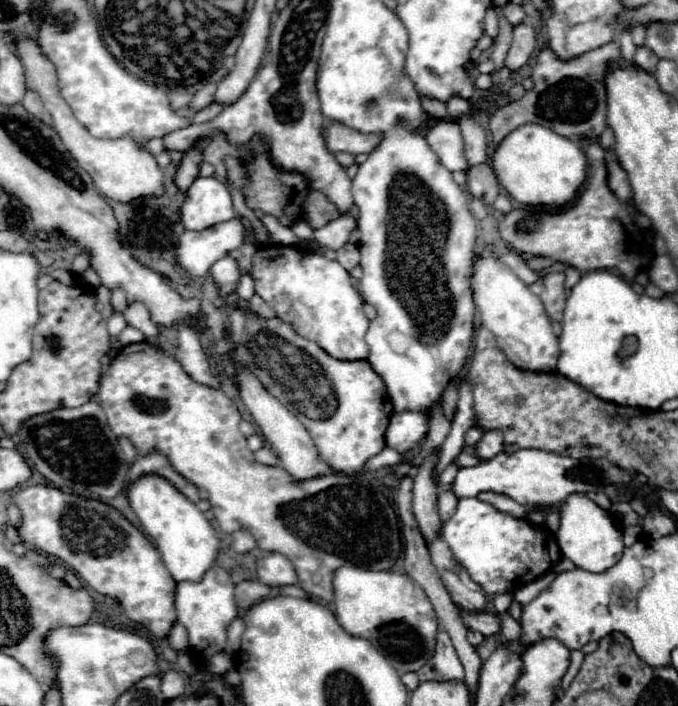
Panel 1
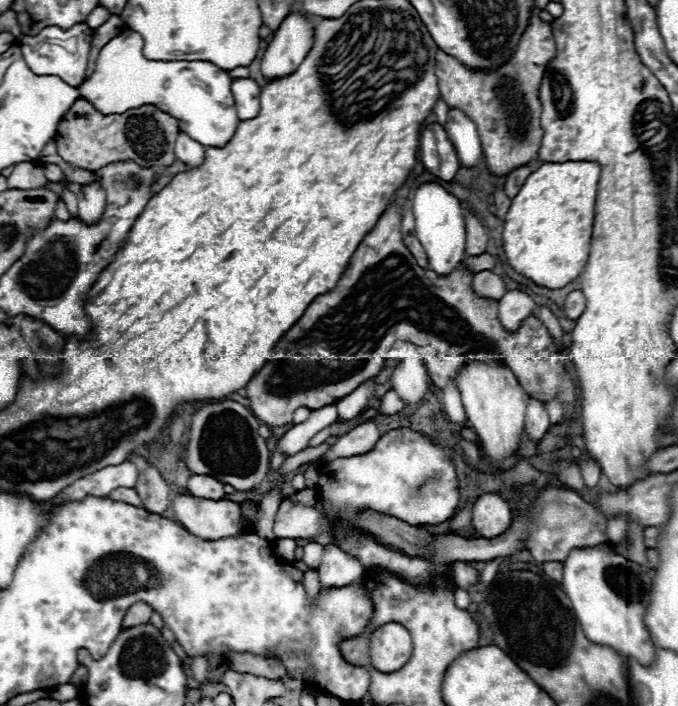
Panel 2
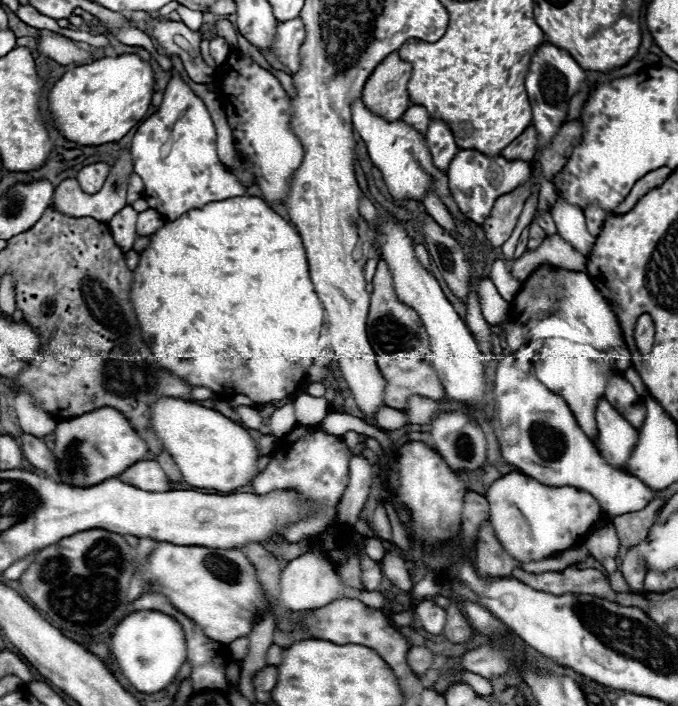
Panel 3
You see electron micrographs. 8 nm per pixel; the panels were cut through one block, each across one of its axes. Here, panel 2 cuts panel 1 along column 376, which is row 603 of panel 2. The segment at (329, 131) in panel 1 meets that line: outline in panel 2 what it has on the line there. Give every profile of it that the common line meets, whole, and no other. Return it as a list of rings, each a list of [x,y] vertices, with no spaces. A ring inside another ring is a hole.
[[[136,602],[128,608],[124,620],[122,620],[122,628],[132,628],[132,626],[138,626],[138,624],[148,624],[152,616],[152,608],[144,602]]]

